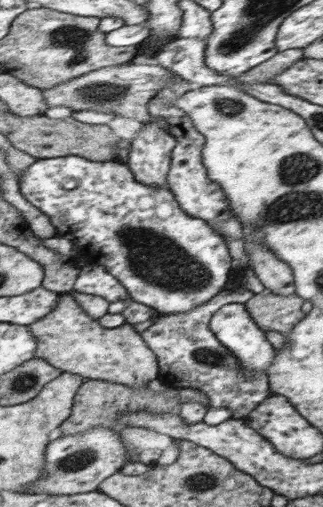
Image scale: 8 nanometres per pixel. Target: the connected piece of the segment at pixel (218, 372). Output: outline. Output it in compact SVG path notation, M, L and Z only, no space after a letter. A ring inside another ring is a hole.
M225 288L195 310L173 315L154 310L152 318L155 318L155 323L141 335L158 358L163 384L176 389L199 389L210 398L211 407L228 408L232 410L232 419L237 420L243 420L269 397L272 394L269 376L263 372L247 372L239 358L222 344L210 328L210 320L222 307L233 302L246 303L253 295L250 290L229 291Z

